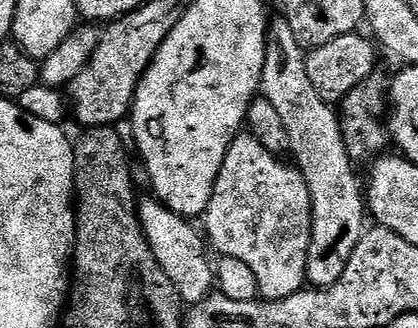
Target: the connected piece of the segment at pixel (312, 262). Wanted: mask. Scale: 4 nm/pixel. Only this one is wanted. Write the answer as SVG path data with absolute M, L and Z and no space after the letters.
M287 17L271 19L259 93L262 98L264 94L263 101L272 106L283 121L290 136L291 161L306 180L306 188L310 188L312 235L304 273L307 285L319 288L338 284L366 229L366 190L361 175L360 178L356 175L352 157L346 152L339 113L314 92L310 72L306 72L305 47L298 44Z

